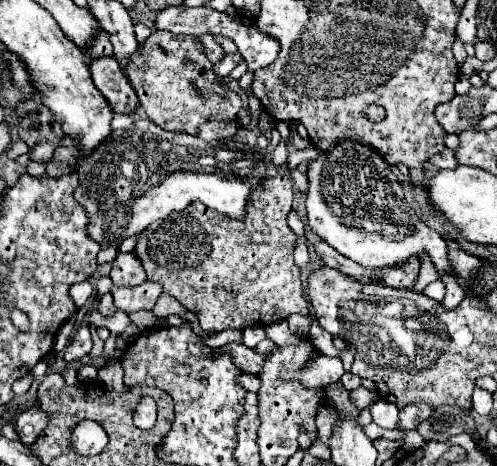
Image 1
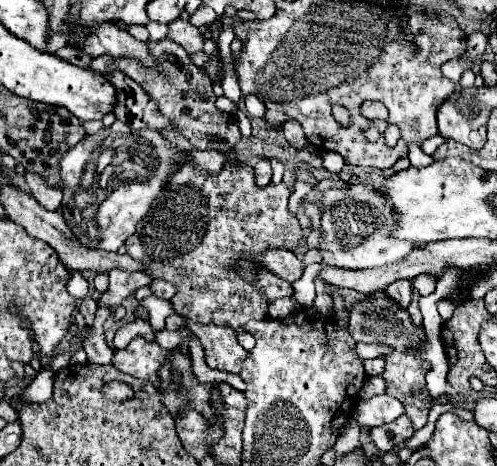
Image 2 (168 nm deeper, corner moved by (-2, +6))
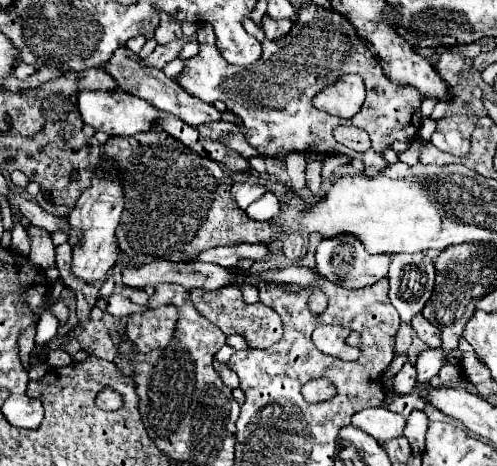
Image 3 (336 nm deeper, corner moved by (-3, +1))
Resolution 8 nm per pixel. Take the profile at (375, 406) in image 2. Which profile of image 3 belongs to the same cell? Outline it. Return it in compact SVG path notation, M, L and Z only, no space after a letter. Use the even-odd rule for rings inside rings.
M385 407L361 409L351 417L351 423L377 441L387 441L397 435L403 435L403 429L405 429L405 417Z

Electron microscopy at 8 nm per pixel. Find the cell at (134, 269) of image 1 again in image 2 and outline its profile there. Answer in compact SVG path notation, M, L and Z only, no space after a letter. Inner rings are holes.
M112 270L110 274L110 286L108 290L100 296L98 306L100 308L116 308L120 306L120 302L136 292L142 286L150 286L152 278L144 272L126 272L126 270Z

